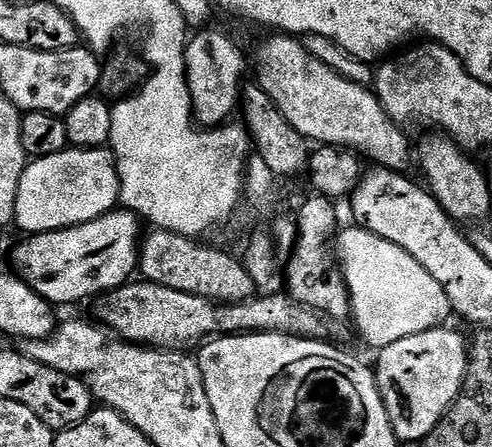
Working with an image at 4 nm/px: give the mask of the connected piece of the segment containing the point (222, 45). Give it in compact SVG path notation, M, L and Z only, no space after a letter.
M205 27L200 30L197 38L190 40L185 46L185 78L189 84L189 94L193 104L193 115L201 127L220 127L230 120L229 117L239 105L239 98L242 96L243 80L241 76L245 73L245 57L241 49L225 33L217 29Z

